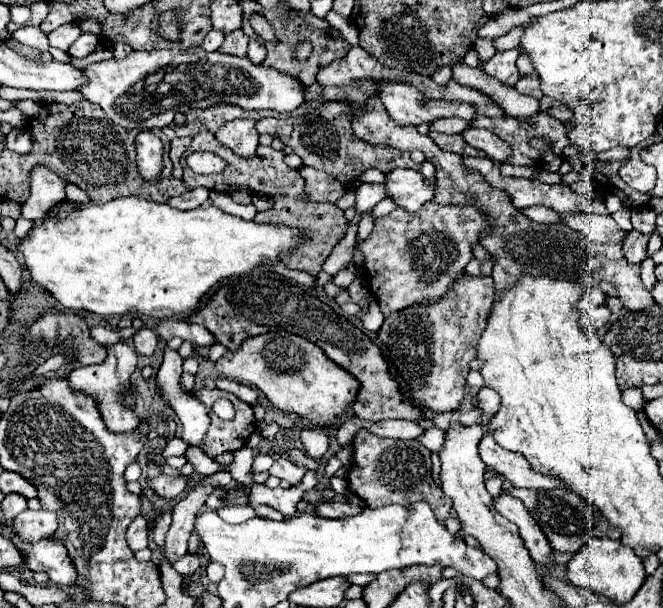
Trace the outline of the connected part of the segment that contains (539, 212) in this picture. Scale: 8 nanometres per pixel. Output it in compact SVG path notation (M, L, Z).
M530 207L530 209L526 209L526 215L532 221L546 223L546 225L550 225L550 223L562 223L562 217L556 211L548 209L548 207Z

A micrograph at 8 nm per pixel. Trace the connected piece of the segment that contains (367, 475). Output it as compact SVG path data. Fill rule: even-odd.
M360 429L354 439L354 455L352 455L352 469L346 475L348 489L358 495L366 507L378 509L384 505L412 505L416 501L424 501L432 507L438 523L446 523L448 511L452 507L452 501L434 485L432 481L432 463L430 463L430 451L424 449L420 443L412 443L414 449L404 445L398 439L382 439L368 429Z

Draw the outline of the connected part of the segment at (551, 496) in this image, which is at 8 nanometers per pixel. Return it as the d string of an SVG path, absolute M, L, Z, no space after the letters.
M508 489L504 491L516 499L522 499L528 513L536 519L536 523L542 527L546 537L550 539L550 545L554 551L578 551L590 537L612 537L618 539L620 531L616 527L608 527L608 519L596 511L596 507L588 507L584 499L580 499L572 491L564 489Z

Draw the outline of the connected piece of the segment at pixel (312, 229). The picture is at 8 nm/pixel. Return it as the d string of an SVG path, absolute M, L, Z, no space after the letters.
M210 131L198 133L192 139L192 145L188 147L188 155L192 151L210 151L210 153L222 157L224 161L228 161L228 167L226 167L226 171L220 173L220 179L190 179L192 173L186 167L184 177L182 177L184 185L190 189L202 185L202 187L208 187L212 191L222 191L222 193L234 193L236 189L242 189L242 191L250 191L254 195L266 195L266 197L274 199L274 209L276 209L278 219L290 227L302 229L302 233L308 235L308 241L302 247L298 247L290 257L284 257L284 265L288 269L300 269L300 271L312 273L316 277L322 261L330 255L332 247L344 237L344 233L348 229L344 211L338 209L334 203L318 203L318 201L308 199L306 189L304 189L304 179L296 169L290 169L284 163L284 151L276 151L272 147L258 145L256 155L252 159L240 159L240 155L236 155L234 151L228 151L228 147L218 143Z

